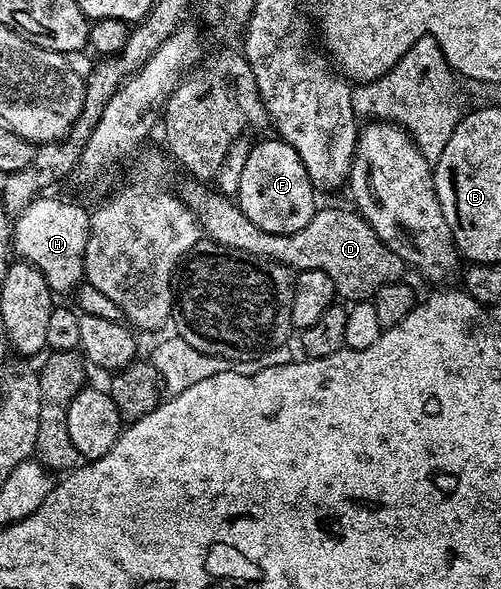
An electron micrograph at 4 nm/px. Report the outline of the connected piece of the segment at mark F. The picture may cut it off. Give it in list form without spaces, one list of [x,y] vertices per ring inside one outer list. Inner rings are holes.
[[[270,138],[252,143],[249,154],[245,158],[245,170],[241,170],[241,182],[237,193],[239,209],[252,222],[257,222],[261,230],[269,230],[277,234],[293,234],[313,218],[317,211],[315,204],[316,189],[311,183],[309,174],[297,158],[297,150],[284,140]]]

